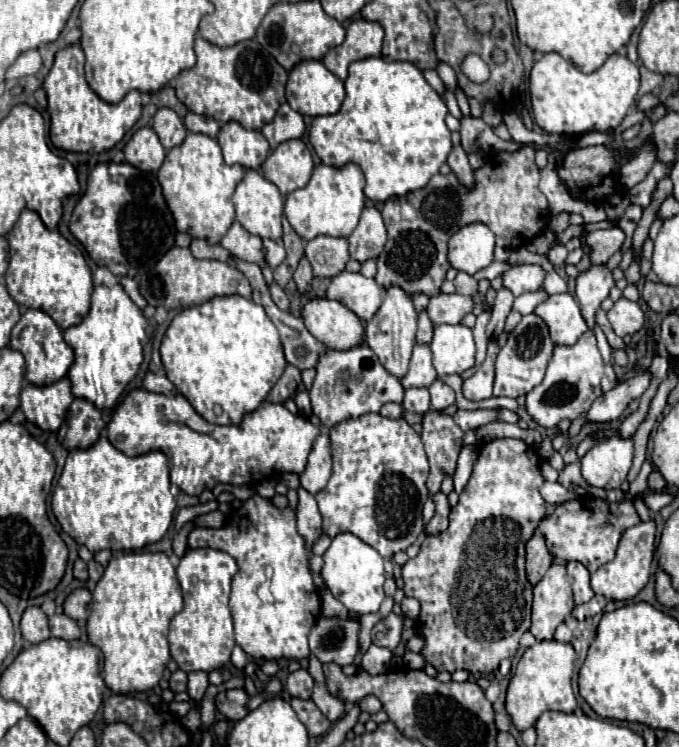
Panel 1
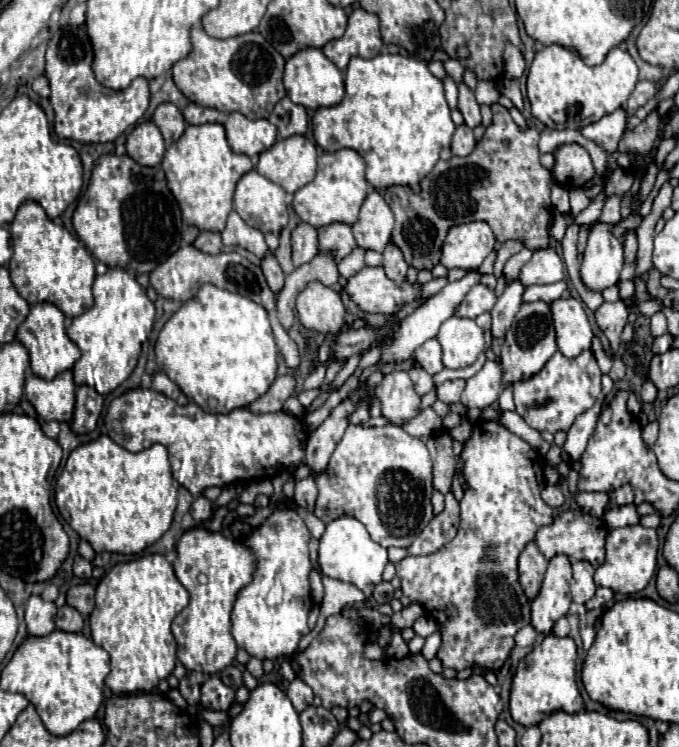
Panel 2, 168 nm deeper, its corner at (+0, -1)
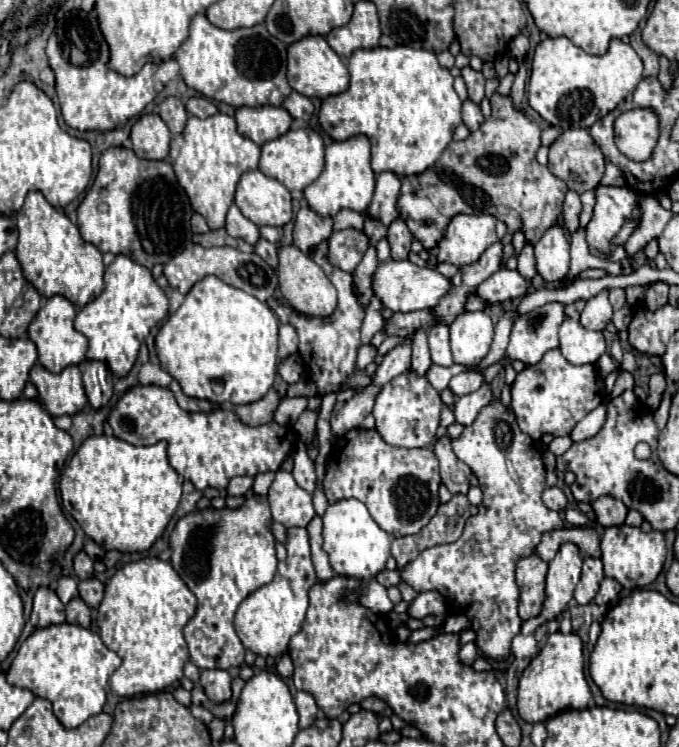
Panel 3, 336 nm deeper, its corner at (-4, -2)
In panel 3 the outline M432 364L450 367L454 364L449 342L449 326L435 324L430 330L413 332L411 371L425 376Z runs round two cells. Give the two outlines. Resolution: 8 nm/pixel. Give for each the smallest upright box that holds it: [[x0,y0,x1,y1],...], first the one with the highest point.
[[427,324,454,367],[411,330,432,376]]

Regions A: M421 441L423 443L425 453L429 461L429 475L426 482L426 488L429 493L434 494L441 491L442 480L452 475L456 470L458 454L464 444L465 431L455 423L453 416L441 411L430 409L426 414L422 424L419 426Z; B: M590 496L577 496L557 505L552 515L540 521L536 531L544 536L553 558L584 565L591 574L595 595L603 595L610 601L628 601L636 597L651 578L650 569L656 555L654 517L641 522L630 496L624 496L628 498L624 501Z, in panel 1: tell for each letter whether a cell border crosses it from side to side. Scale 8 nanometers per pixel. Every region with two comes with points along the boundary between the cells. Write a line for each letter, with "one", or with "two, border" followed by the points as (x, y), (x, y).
A: one
B: two, border (641, 522), (634, 524), (619, 539), (613, 559), (602, 564), (591, 574)

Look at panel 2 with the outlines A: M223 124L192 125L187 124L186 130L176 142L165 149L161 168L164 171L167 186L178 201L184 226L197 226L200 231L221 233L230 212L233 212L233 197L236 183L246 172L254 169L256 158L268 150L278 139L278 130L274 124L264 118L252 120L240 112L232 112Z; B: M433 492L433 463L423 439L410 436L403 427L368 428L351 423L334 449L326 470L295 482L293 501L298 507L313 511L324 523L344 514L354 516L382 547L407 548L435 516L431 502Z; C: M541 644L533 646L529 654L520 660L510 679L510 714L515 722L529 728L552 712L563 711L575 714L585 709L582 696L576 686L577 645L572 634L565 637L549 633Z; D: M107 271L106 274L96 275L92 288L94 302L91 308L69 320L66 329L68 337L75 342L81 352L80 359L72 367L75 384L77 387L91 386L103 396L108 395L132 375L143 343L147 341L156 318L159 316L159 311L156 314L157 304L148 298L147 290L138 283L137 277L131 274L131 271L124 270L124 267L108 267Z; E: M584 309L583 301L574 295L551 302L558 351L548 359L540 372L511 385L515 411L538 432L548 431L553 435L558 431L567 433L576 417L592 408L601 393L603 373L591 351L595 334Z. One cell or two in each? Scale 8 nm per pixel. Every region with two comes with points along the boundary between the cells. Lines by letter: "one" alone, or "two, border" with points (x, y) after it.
A: two, border (223, 125), (226, 141), (230, 148), (236, 152), (246, 153), (254, 158)
B: two, border (315, 476), (314, 481), (318, 492), (313, 510)
C: one
D: one
E: two, border (590, 350), (581, 351), (575, 357), (567, 357), (558, 351)

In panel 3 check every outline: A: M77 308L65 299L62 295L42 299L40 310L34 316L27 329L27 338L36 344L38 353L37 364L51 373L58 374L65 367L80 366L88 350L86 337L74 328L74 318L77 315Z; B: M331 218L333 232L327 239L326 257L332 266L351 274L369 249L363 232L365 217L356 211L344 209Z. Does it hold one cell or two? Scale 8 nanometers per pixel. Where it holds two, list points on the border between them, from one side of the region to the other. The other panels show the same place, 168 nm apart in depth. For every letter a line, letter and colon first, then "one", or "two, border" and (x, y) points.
A: one
B: two, border (362, 230), (348, 227), (333, 232)

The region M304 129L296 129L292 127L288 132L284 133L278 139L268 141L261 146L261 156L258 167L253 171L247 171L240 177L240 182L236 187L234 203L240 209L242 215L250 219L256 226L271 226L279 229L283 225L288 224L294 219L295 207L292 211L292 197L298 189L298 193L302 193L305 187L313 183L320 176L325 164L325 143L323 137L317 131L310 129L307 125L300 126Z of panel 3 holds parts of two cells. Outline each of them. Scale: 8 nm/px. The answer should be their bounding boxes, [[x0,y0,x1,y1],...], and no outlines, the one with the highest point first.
[[257,125,325,194],[234,170,295,229]]

